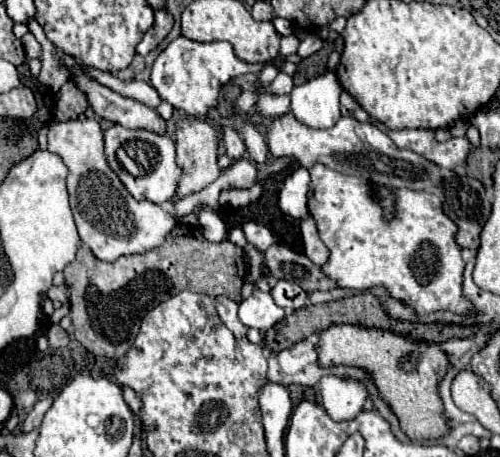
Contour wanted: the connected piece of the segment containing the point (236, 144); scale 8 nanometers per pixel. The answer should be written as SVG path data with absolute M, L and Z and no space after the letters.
M223 127L221 129L221 139L225 143L225 153L231 159L239 159L245 153L245 143L243 143L243 139L237 135L237 131L233 127Z

